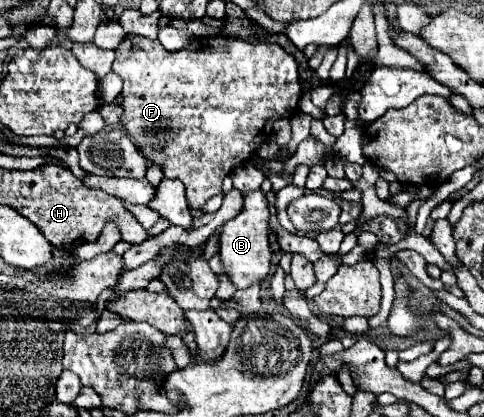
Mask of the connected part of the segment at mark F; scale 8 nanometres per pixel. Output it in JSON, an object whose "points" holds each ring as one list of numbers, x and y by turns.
{"points":[[126,35,124,41,116,47,116,59,112,65,112,71,122,77,124,87,122,87,122,117,120,117,120,125,124,127,124,131,128,133,128,137,134,141,134,145,140,149,140,153,144,155,146,161,158,165,164,173,164,179,180,179,186,185,186,197,188,197,188,205,192,209,202,209,204,203,212,197,222,193,222,181,226,175,230,175,238,165,246,163,252,155,256,155,256,149,266,141,268,137,268,123,278,121,282,117,292,117,294,111,298,109,298,101,300,101,300,83,298,83,298,63,294,59,294,55,286,53,278,43,258,43,252,45,248,41,242,39,226,39,226,37,198,37,194,43,190,43,188,47,180,49,180,51,168,51,164,49,158,41,150,41,142,35]]}

